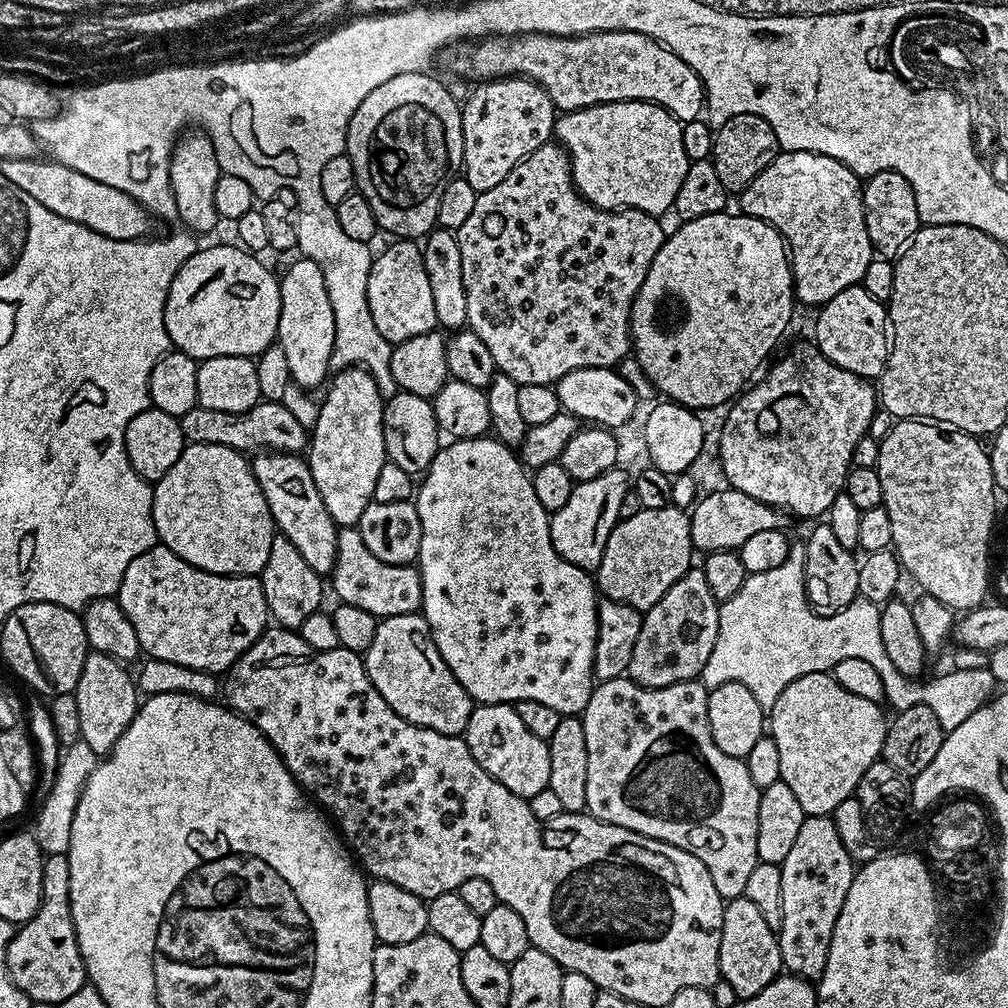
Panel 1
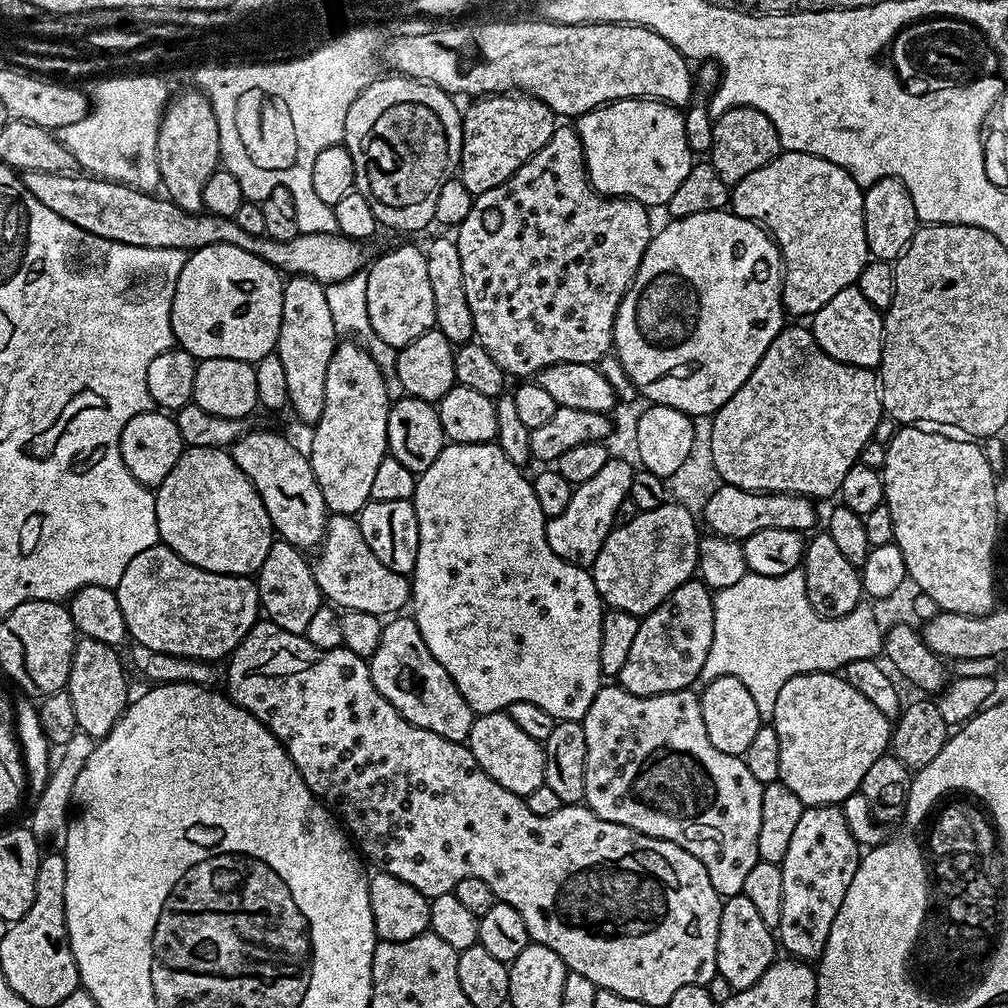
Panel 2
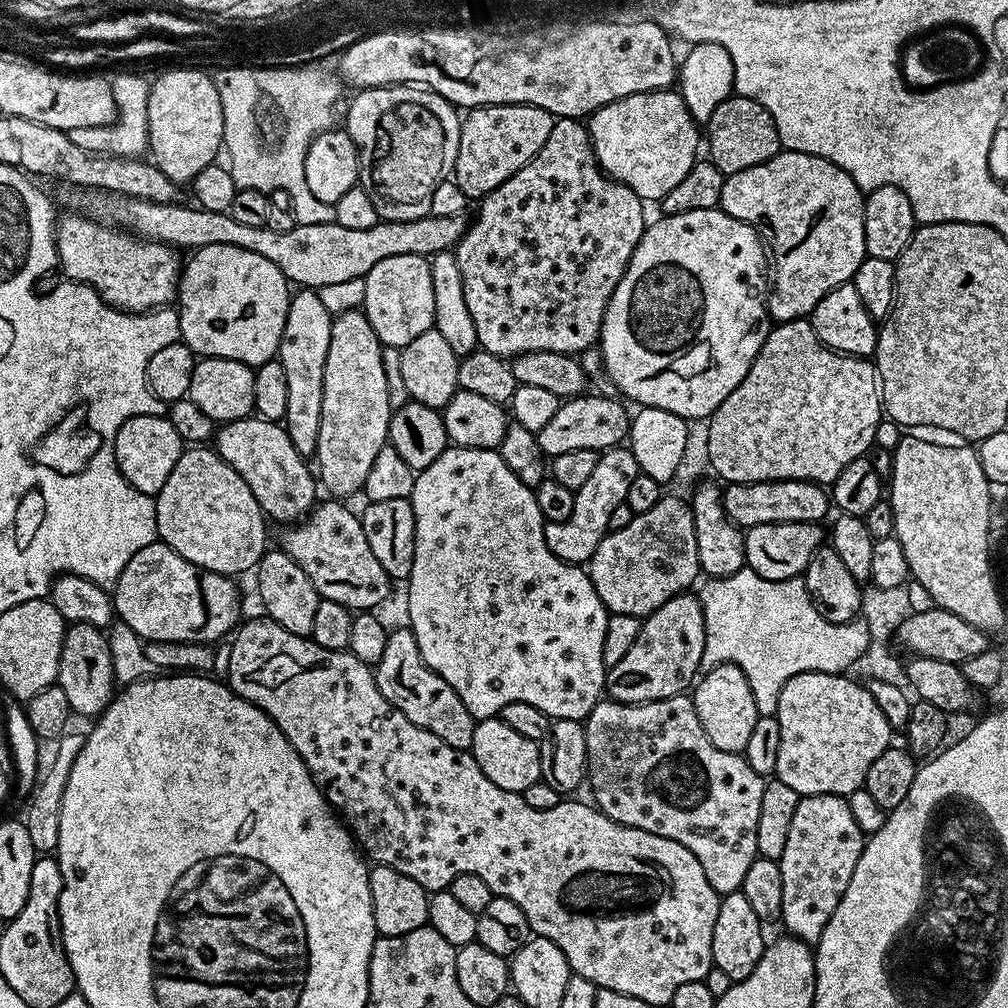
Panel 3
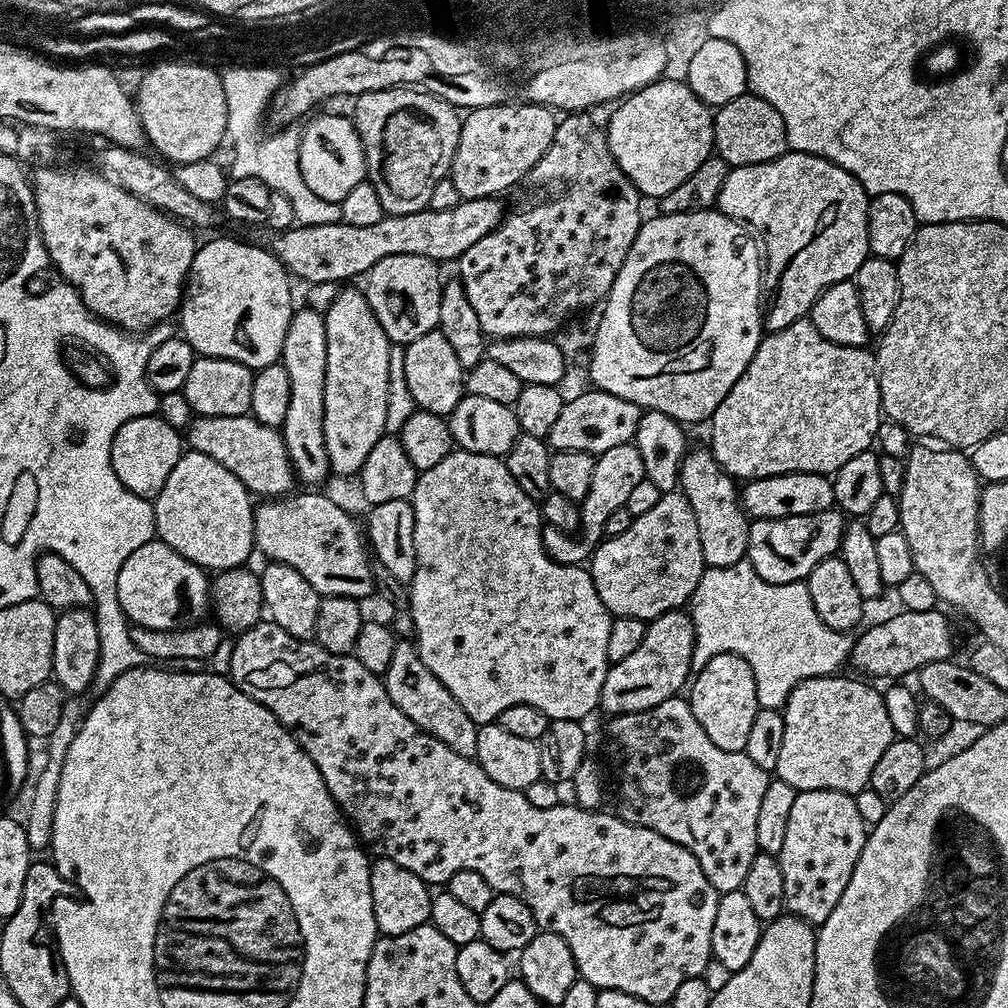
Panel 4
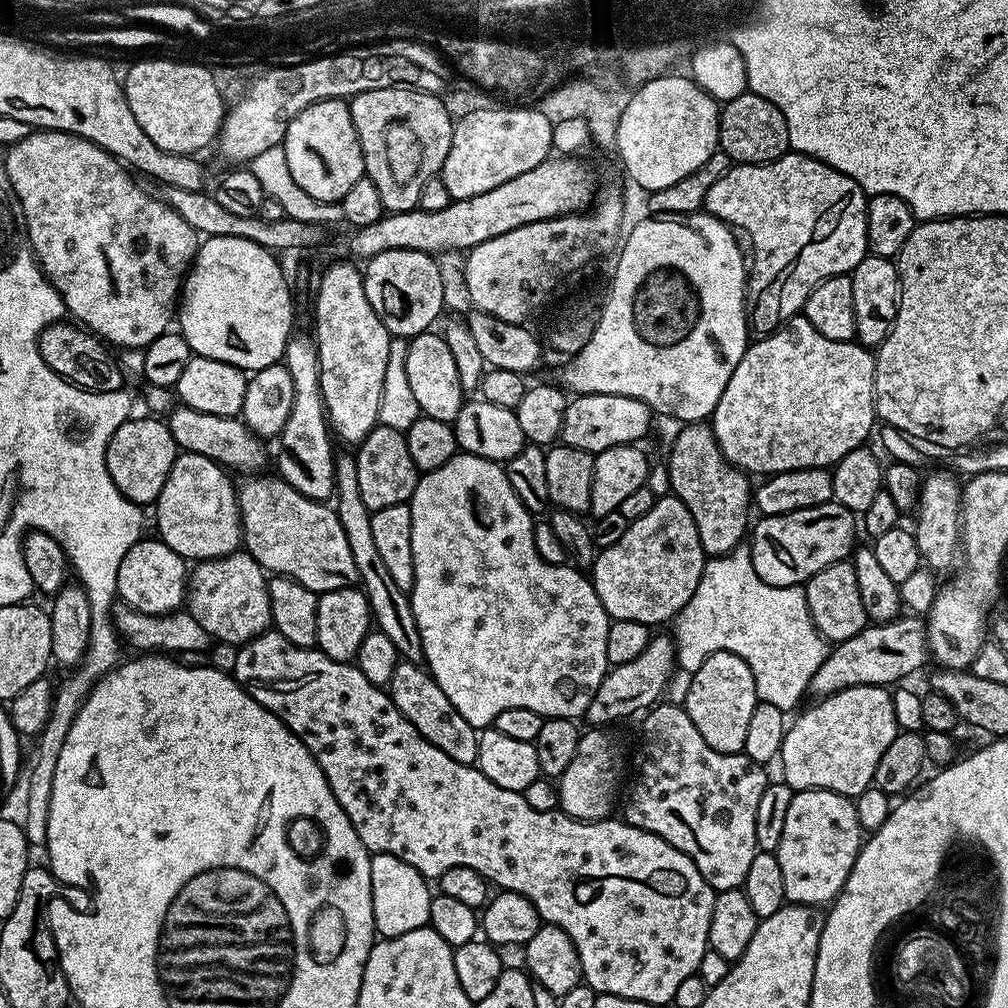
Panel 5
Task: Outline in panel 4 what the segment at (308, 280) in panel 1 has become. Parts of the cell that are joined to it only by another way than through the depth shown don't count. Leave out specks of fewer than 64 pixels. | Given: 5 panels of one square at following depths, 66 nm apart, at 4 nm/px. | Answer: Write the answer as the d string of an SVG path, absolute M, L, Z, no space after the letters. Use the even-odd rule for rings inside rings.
M315 307L312 308L304 308L301 312L300 309L293 311L280 351L280 360L286 374L290 374L290 406L286 406L282 435L295 479L299 483L301 480L304 483L301 485L304 486L320 486L320 483L330 476L324 433L326 326L323 315Z

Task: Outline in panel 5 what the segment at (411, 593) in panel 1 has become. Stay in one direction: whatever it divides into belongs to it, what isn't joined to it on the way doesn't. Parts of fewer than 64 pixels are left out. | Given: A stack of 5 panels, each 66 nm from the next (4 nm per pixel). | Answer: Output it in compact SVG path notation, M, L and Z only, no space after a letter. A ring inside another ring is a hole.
M252 474L247 477L248 480L244 485L240 484L238 488L240 503L240 528L243 532L242 548L243 551L252 555L255 560L260 563L265 573L275 574L277 576L289 576L291 580L297 580L302 586L306 586L310 591L317 594L321 592L329 592L330 590L342 590L343 588L351 588L360 579L358 574L358 566L354 566L354 554L350 554L350 542L346 542L346 530L342 530L342 522L338 522L338 514L335 507L329 506L322 500L311 500L302 494L298 494L298 490L294 490L294 486L290 486L285 480L277 478L275 475L264 476L268 474Z

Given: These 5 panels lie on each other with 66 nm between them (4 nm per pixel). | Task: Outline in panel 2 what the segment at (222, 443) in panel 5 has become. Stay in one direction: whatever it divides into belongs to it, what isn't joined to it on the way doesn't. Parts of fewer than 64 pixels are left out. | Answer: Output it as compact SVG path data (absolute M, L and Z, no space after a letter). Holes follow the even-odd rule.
M252 430L237 438L231 445L230 455L261 496L279 539L301 550L315 549L324 539L330 513L324 504L322 490L318 490L311 459L276 432Z

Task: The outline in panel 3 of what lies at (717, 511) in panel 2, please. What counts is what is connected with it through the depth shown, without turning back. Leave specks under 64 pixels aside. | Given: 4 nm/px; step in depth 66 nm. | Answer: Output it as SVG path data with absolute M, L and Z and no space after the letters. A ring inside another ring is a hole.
M767 480L753 484L728 484L722 492L724 509L741 530L763 524L810 522L820 524L830 509L830 496L825 485L805 480Z

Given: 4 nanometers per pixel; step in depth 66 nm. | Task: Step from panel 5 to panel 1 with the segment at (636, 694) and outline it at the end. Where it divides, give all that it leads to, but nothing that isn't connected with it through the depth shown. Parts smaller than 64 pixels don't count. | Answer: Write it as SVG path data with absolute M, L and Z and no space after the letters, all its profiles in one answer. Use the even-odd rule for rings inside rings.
M698 566L690 568L654 606L643 613L642 629L627 670L629 679L644 688L661 688L697 679L717 641L719 605L707 585L704 570Z

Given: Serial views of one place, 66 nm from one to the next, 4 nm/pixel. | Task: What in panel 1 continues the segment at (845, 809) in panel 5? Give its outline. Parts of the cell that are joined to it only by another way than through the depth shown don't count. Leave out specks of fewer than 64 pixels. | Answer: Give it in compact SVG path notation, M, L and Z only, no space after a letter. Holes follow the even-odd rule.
M805 816L794 847L790 854L786 854L786 862L779 865L782 870L782 922L778 929L780 959L791 975L816 982L826 970L834 922L838 922L838 914L842 914L842 902L846 902L846 894L852 885L854 861L846 846L842 846L842 838L838 836L831 816Z

